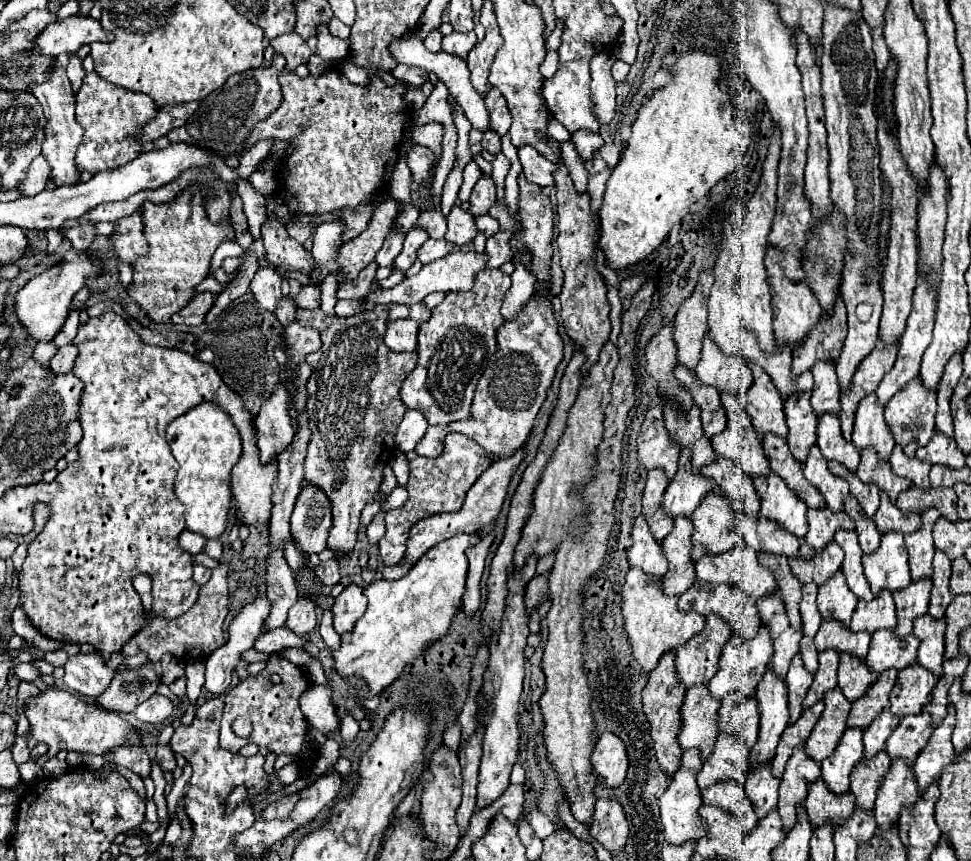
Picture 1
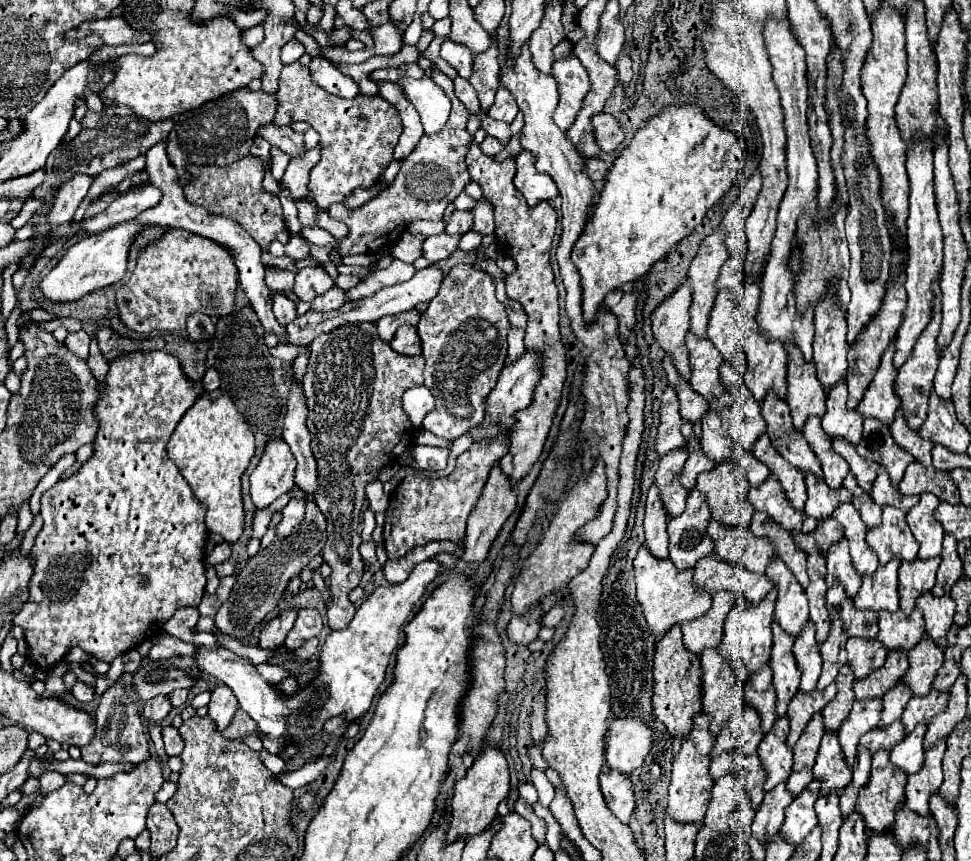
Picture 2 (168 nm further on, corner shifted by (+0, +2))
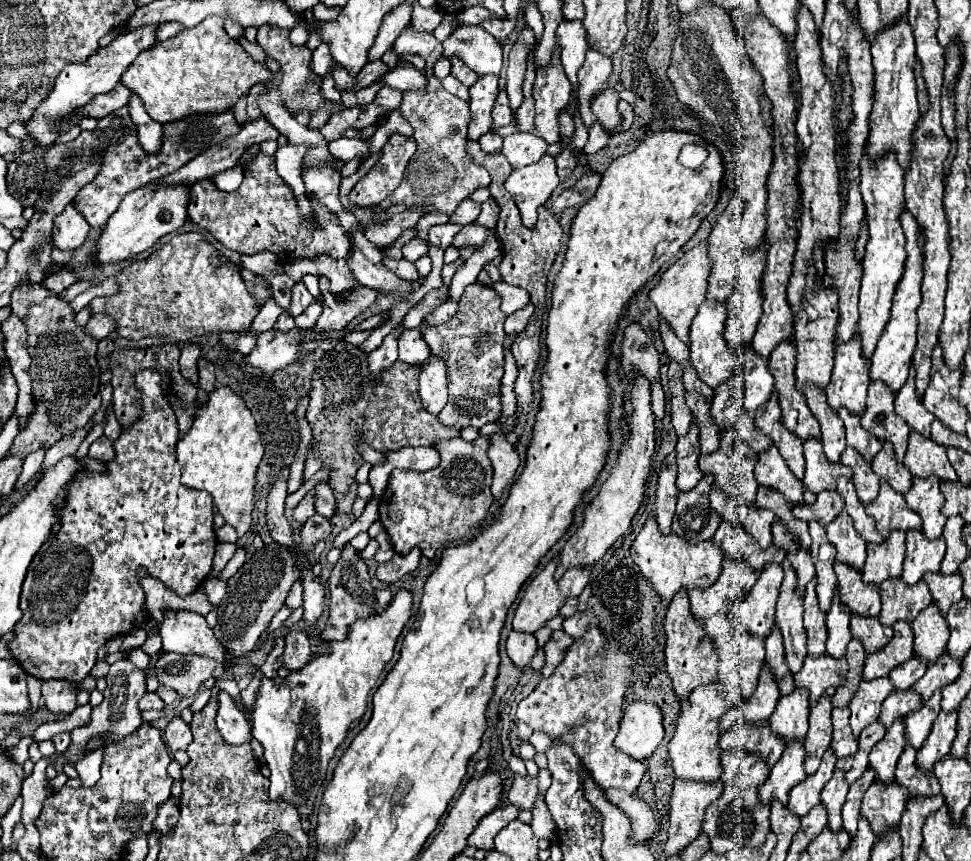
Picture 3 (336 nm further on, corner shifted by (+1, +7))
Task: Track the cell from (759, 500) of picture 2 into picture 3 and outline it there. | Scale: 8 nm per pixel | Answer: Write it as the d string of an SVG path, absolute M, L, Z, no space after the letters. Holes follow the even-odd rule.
M774 446L758 458L754 476L756 476L758 486L772 488L772 490L780 492L788 502L792 502L792 506L802 502L804 484L788 470L786 462L782 460L780 452Z

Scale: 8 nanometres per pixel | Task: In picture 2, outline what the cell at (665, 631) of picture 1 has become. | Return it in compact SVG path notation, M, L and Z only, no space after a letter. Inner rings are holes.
M647 545L639 547L633 567L635 567L635 581L637 581L637 601L641 603L645 619L657 637L663 637L667 629L671 629L671 625L675 623L701 617L701 613L705 613L711 607L711 593L705 593L693 583L693 573L695 573L693 569L679 571L673 565L673 561L653 557Z

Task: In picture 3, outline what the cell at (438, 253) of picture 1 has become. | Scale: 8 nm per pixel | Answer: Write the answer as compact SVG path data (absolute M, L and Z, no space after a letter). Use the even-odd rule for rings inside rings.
M438 224L438 226L432 226L428 230L428 242L432 246L438 246L438 248L448 248L456 236L456 232L460 230L460 226L454 226L454 224Z

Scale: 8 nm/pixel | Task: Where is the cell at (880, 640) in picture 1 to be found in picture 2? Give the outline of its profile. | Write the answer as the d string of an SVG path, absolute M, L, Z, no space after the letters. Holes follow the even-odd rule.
M915 607L911 615L905 615L903 611L881 611L879 613L879 641L887 649L905 649L911 651L917 641L921 641L925 633L925 621L923 613Z

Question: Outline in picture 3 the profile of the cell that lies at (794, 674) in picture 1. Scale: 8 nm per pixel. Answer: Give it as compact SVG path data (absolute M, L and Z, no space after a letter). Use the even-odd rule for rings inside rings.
M816 580L808 582L806 586L806 596L804 596L804 628L808 634L808 656L822 656L824 654L824 644L826 644L826 624L824 618L826 614L818 608L816 600Z

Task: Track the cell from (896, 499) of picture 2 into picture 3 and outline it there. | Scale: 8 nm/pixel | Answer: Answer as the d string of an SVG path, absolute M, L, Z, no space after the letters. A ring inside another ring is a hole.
M882 444L882 450L872 460L872 470L878 474L878 478L886 480L900 494L906 494L912 486L912 476L902 462L896 462L892 444Z

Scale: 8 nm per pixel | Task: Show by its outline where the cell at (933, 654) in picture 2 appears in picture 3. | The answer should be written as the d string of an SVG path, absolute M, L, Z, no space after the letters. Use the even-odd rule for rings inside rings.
M928 606L922 610L912 622L914 630L914 656L922 658L926 664L936 662L938 656L944 654L946 642L950 636L948 624L942 618L936 606Z

